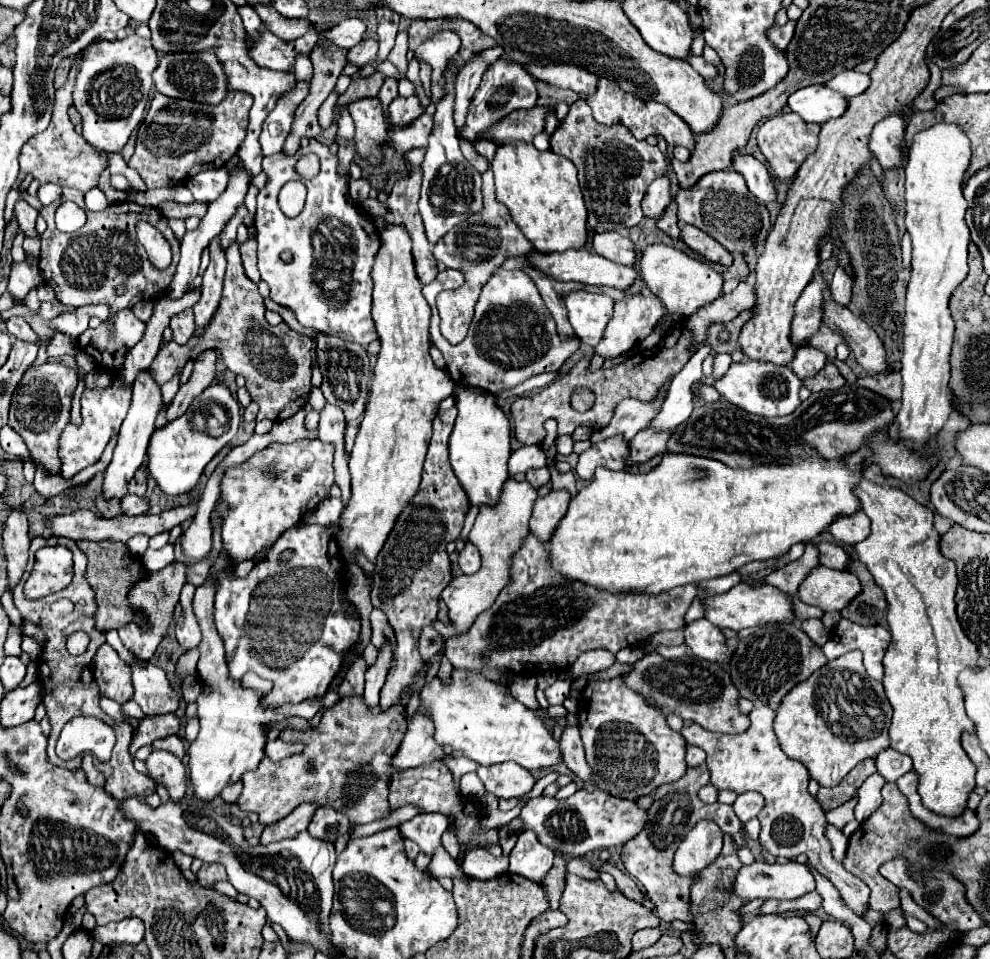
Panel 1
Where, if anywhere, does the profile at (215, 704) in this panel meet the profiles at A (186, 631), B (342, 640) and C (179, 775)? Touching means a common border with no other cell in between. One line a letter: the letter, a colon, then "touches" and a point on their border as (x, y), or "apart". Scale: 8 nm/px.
A: touches (196, 618)
B: touches (222, 640)
C: touches (187, 771)

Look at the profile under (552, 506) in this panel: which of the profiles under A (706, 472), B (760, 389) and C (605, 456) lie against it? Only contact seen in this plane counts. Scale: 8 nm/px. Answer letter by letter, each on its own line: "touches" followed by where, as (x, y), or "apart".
A: touches (559, 520)
B: apart
C: apart

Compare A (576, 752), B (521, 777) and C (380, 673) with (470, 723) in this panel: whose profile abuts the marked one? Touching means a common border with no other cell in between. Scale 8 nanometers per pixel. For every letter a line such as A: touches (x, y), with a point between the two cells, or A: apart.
A: touches (559, 750)
B: touches (507, 761)
C: apart

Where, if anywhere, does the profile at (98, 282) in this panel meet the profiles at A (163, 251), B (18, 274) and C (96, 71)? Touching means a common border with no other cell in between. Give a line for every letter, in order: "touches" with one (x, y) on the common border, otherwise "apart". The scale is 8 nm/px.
A: touches (145, 248)
B: touches (40, 273)
C: apart

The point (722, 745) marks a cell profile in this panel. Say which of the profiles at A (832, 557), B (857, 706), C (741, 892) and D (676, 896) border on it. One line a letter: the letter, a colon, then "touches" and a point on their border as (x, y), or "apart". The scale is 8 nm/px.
A: apart
B: touches (784, 751)
C: touches (785, 861)
D: touches (708, 772)

